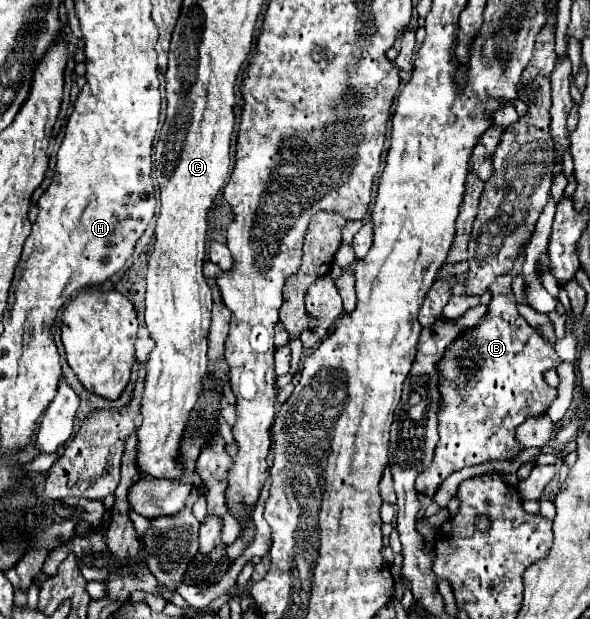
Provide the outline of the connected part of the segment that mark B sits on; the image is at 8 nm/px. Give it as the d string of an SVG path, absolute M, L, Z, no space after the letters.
M525 248L519 252L511 272L501 274L491 286L491 302L487 314L467 334L455 338L439 360L439 442L433 464L419 474L415 490L433 498L443 480L465 466L487 460L513 460L523 446L515 438L515 430L531 416L545 414L557 398L557 390L549 388L543 372L559 366L559 356L535 328L531 328L517 310L513 294L513 278L523 276Z

